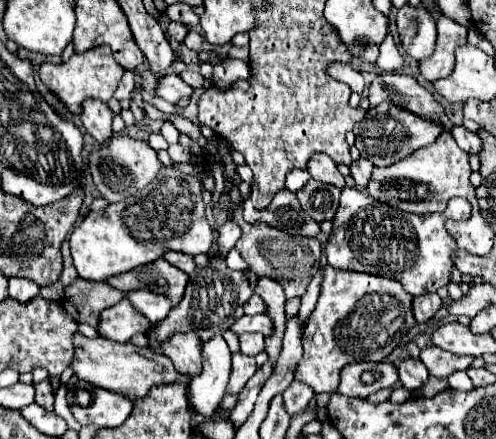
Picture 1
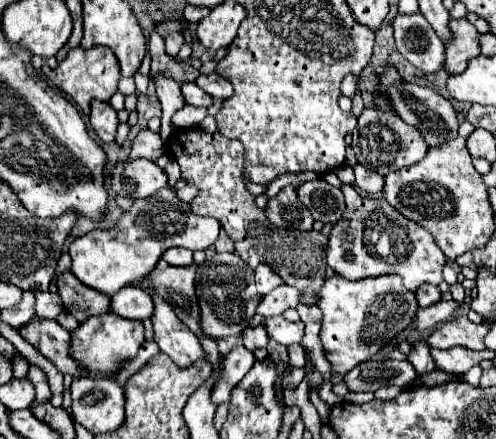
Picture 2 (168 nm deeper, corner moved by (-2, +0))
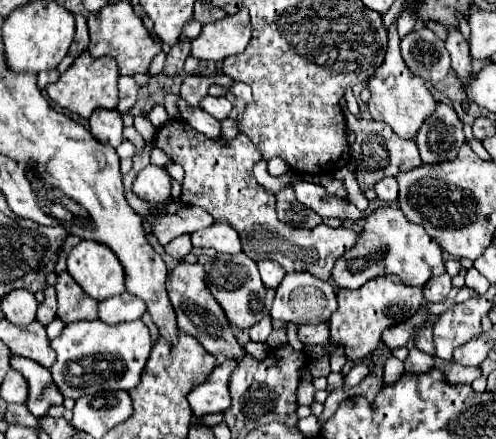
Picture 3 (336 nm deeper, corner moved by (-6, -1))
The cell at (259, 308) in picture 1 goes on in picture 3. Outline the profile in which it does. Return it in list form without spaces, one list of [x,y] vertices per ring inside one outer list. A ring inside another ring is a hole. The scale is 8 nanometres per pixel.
[[[293,271],[285,273],[283,281],[277,287],[277,295],[271,307],[271,317],[281,321],[291,321],[295,325],[317,325],[317,323],[327,323],[329,317],[335,313],[335,309],[337,309],[337,295],[331,283],[315,279],[307,271]]]

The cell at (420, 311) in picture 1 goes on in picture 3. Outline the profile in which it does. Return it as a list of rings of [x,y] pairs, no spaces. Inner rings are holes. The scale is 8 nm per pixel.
[[[443,273],[435,279],[429,279],[427,285],[423,287],[425,301],[433,301],[433,303],[445,299],[449,295],[449,291],[451,291],[451,275],[447,275],[447,273]]]

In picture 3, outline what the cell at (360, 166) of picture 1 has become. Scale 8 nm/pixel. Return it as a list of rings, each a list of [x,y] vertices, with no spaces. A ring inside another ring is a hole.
[[[393,177],[381,179],[381,181],[375,185],[375,193],[377,193],[377,197],[379,197],[381,201],[387,201],[387,203],[395,201],[397,195],[399,195],[399,191],[397,191],[397,181],[395,181]]]

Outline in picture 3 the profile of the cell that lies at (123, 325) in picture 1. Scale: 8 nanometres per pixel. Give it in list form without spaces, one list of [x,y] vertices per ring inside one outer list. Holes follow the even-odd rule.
[[[93,319],[65,325],[51,341],[51,349],[57,353],[57,359],[49,369],[53,383],[65,399],[77,401],[83,395],[99,391],[129,391],[137,387],[151,353],[151,339],[149,329],[141,319],[119,325],[107,325]]]

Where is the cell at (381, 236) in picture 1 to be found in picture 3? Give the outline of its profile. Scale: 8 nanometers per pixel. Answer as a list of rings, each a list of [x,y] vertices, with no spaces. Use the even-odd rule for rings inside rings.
[[[381,207],[365,219],[365,229],[357,245],[335,263],[333,281],[341,289],[359,289],[369,279],[387,273],[395,273],[403,283],[419,287],[431,277],[445,273],[439,243],[435,243],[435,239],[431,239],[421,225],[411,223],[397,207]]]

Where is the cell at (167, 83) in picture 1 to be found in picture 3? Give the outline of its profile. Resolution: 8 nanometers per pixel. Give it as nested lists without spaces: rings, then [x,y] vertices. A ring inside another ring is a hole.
[[[207,95],[203,101],[201,101],[201,109],[203,111],[207,111],[209,115],[213,115],[215,119],[219,119],[219,121],[223,121],[227,115],[229,115],[229,111],[231,111],[231,101],[227,99],[227,97],[211,97],[211,95]]]

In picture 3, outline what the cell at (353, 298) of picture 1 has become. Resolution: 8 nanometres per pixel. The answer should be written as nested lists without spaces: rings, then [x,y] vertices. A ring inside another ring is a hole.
[[[383,275],[379,279],[371,279],[359,291],[339,291],[337,293],[339,307],[329,319],[331,339],[345,347],[347,359],[361,361],[369,357],[381,343],[381,333],[387,327],[409,319],[423,305],[423,287],[409,287],[401,283],[397,275]]]

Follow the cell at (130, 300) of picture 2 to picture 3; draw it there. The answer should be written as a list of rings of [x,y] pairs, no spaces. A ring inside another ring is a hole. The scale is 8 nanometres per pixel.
[[[123,293],[123,295],[115,295],[111,299],[105,299],[97,305],[99,311],[99,319],[103,323],[115,325],[115,323],[123,323],[123,321],[135,321],[141,319],[141,315],[145,313],[145,303],[131,295],[131,293]]]

